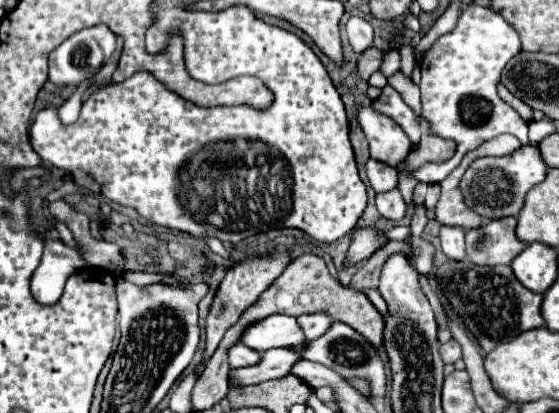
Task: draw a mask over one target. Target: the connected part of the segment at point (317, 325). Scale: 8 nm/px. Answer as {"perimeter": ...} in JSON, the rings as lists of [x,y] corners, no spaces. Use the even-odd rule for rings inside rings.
{"perimeter":[[[309,313],[309,315],[301,315],[297,317],[297,321],[301,323],[307,339],[317,339],[321,333],[325,333],[331,323],[333,323],[333,317],[329,317],[327,313]]]}

